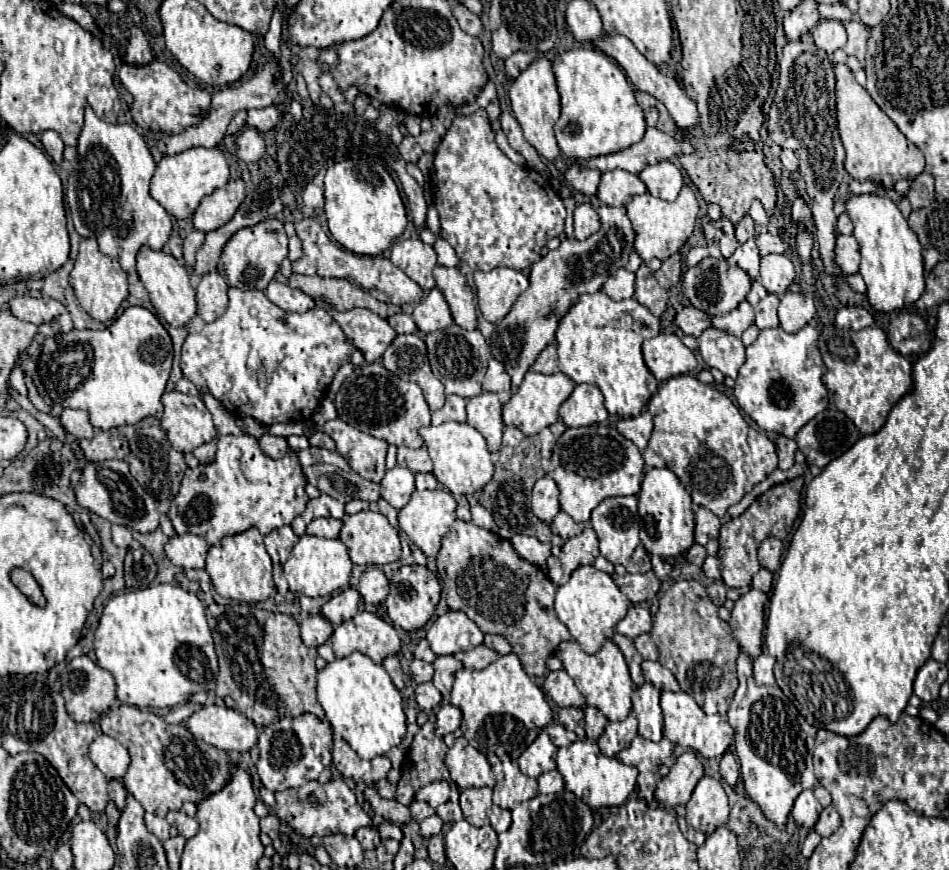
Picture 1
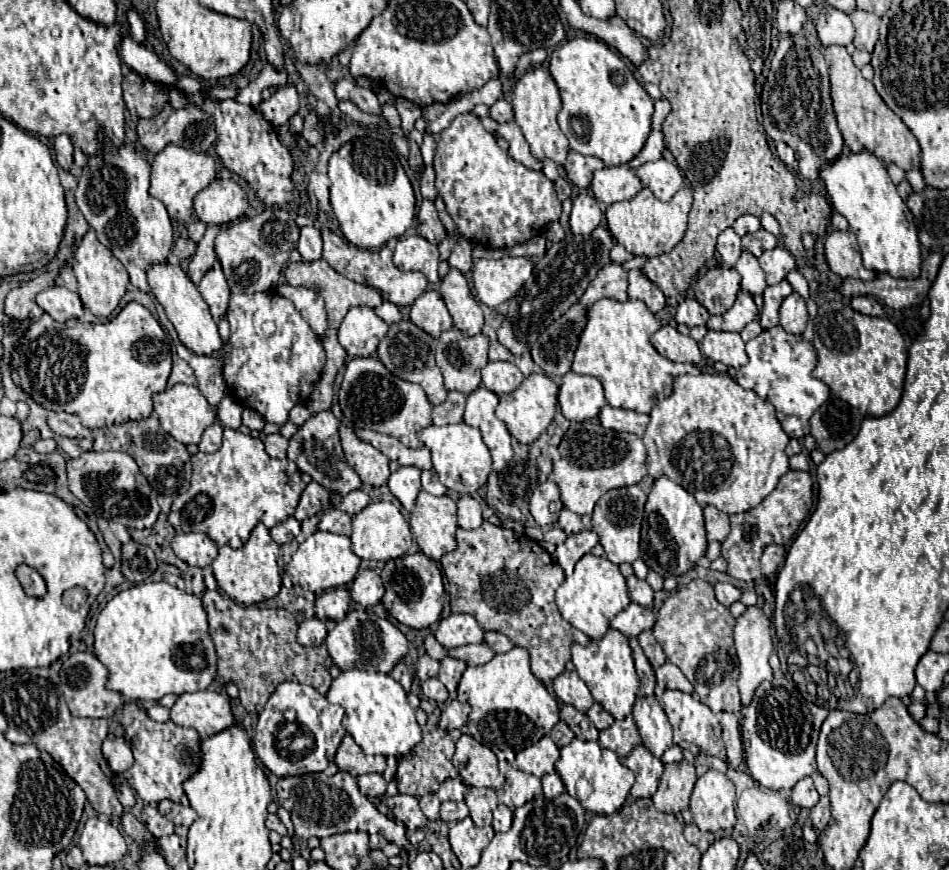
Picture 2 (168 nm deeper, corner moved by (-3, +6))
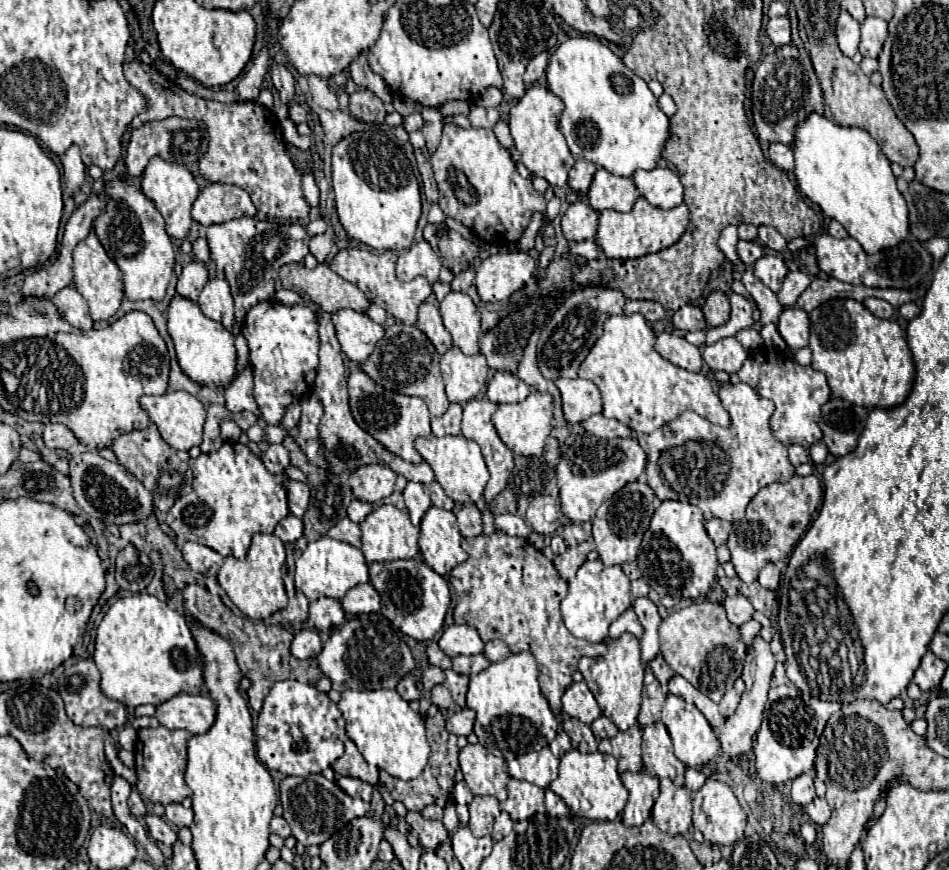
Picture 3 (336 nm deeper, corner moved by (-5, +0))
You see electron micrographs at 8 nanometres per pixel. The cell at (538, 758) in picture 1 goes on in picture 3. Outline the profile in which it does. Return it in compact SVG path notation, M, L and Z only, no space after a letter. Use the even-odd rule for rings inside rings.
M543 747L541 751L530 751L515 757L508 763L508 772L513 779L547 787L553 779L557 779L557 765L559 759L549 751L549 747Z

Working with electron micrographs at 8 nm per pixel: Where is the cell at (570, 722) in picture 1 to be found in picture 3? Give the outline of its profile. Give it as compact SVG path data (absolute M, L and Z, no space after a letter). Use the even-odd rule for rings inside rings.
M567 719L563 721L563 729L565 733L571 737L571 745L581 751L581 753L596 752L598 750L598 742L595 739L589 725L581 723L579 719Z

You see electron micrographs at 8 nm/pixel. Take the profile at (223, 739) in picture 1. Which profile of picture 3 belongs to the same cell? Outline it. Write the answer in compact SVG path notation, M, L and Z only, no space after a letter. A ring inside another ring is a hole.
M179 693L157 705L157 721L167 729L185 729L191 735L207 733L215 719L215 703L209 695Z

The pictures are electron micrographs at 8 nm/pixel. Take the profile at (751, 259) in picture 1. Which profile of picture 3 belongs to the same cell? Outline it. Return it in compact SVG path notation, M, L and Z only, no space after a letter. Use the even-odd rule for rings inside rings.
M745 271L745 275L743 275L741 281L743 281L745 289L751 293L755 305L757 305L759 311L761 311L759 323L761 323L761 325L777 323L777 319L779 319L779 315L781 315L781 311L783 311L783 305L779 303L777 295L775 295L769 287L765 287L765 285L753 275L753 271Z

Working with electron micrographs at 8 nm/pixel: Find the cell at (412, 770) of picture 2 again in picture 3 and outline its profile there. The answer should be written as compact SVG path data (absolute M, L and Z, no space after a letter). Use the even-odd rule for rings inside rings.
M439 711L435 717L427 717L425 719L425 727L427 727L427 739L429 739L429 745L431 745L431 757L429 757L427 767L423 769L423 775L417 777L417 779L411 779L411 781L397 779L395 787L391 791L395 801L401 801L409 811L417 811L417 813L425 805L431 805L431 803L435 803L439 807L445 807L447 797L449 797L449 793L453 791L453 785L455 785L455 773L459 769L457 735L447 733L447 729L445 729L445 715Z

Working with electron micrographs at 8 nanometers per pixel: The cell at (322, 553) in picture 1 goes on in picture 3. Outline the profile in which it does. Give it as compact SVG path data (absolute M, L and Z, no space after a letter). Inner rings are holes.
M331 537L311 541L303 551L303 555L295 561L295 587L303 591L307 599L319 599L319 597L343 599L349 589L367 581L369 573L361 549L343 541L335 541Z

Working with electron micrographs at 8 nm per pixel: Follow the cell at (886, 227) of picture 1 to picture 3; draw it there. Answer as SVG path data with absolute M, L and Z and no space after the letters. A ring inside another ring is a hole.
M811 113L795 129L793 153L793 173L803 195L839 221L867 253L895 247L907 237L907 203L897 191L889 159L865 129L843 127L827 115Z

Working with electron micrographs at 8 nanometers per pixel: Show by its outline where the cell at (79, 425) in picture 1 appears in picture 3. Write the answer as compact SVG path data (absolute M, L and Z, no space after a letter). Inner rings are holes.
M45 425L43 427L43 443L49 449L65 449L65 451L69 451L71 447L77 445L77 439L75 439L73 431L69 431L63 425Z

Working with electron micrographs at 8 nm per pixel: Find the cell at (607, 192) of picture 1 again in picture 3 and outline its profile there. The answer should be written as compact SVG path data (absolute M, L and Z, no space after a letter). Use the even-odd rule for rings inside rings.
M597 169L587 195L589 195L589 205L597 211L603 209L631 211L639 191L633 179L611 175L607 169Z

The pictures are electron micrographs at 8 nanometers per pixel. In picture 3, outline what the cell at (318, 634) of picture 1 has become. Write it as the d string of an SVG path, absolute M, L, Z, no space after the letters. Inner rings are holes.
M301 629L299 633L295 633L293 643L291 643L291 653L293 653L297 659L317 657L319 651L321 651L321 639L319 639L317 631Z

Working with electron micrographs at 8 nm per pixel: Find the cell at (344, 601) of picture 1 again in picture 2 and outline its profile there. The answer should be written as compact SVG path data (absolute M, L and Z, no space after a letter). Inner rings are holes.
M337 587L333 591L323 593L317 599L317 617L323 619L333 619L333 621L341 621L351 605L351 593L347 587Z

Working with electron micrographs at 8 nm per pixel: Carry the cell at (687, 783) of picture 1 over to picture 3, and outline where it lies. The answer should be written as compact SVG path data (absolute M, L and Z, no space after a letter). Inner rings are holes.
M663 779L651 819L669 835L685 835L691 827L691 791L687 787L675 787L671 779Z

